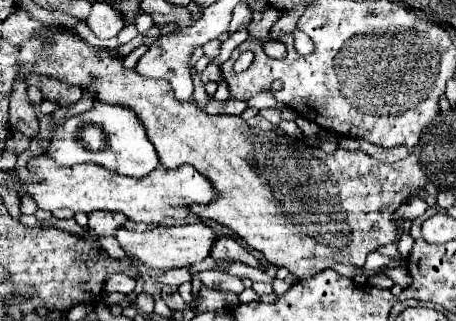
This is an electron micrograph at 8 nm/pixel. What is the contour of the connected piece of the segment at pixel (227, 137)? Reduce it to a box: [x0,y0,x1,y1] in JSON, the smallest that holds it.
[19,31,429,281]

